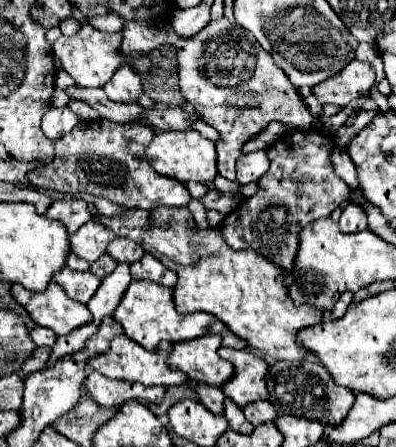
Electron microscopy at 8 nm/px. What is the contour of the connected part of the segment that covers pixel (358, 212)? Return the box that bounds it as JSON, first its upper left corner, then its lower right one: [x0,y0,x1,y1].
[338,203,368,233]

